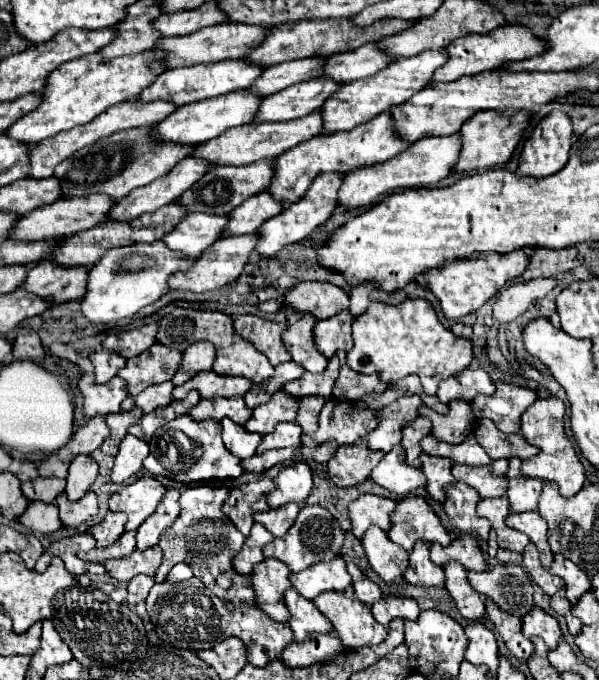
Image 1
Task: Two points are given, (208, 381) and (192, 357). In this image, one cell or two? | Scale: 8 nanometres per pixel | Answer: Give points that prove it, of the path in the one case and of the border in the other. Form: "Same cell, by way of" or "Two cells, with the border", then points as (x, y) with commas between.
Two cells, with the border (176, 386), (186, 383), (187, 381), (189, 381), (189, 379), (192, 379), (195, 375), (197, 375), (197, 373), (212, 370)

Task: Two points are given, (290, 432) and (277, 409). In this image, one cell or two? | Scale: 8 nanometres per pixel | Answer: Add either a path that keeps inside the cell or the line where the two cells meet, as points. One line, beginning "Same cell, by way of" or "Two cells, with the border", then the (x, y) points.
Two cells, with the border (262, 436), (268, 435), (269, 433), (275, 431), (275, 427), (278, 427), (279, 423), (296, 422)

